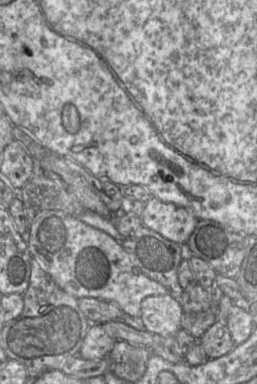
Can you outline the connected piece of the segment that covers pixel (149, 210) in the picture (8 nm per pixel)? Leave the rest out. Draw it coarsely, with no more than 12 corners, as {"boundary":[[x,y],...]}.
{"boundary":[[150,197],[143,226],[184,246],[197,218]]}

